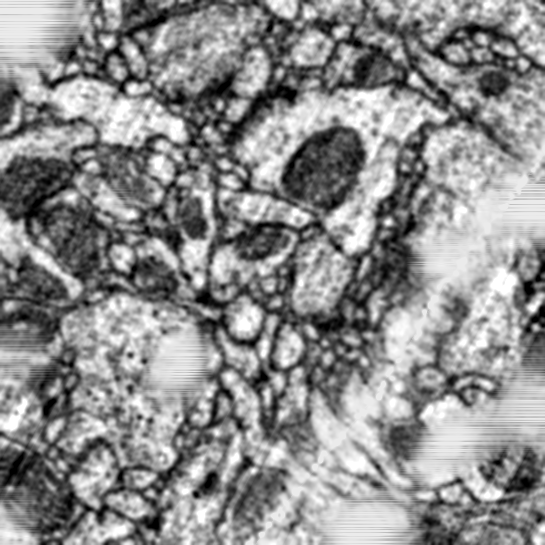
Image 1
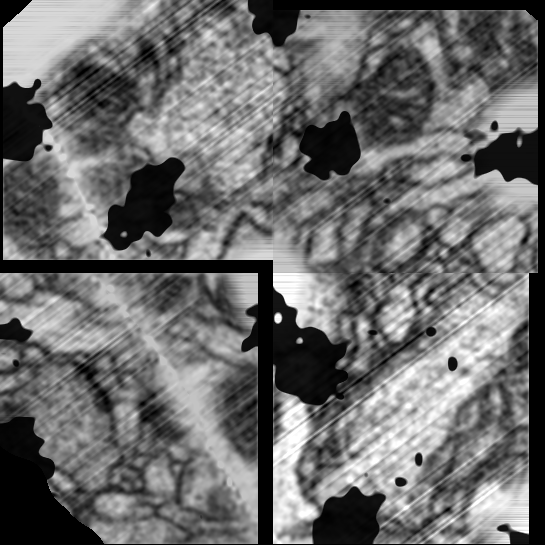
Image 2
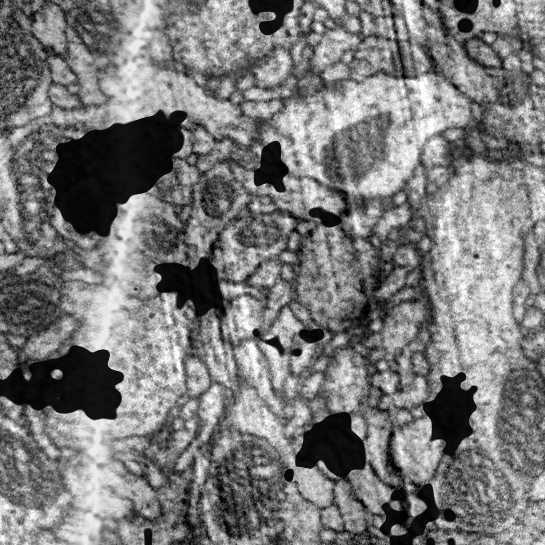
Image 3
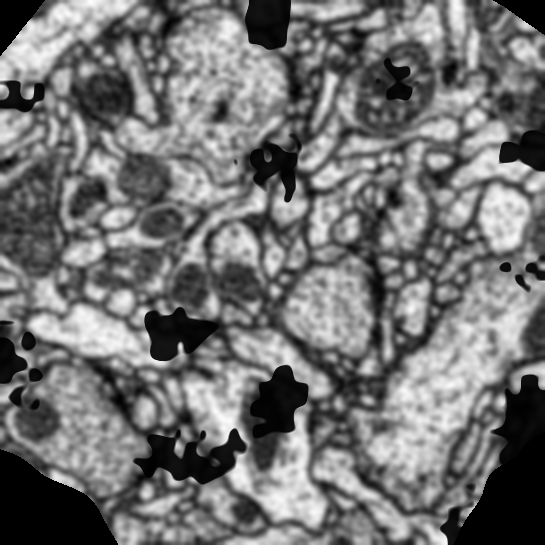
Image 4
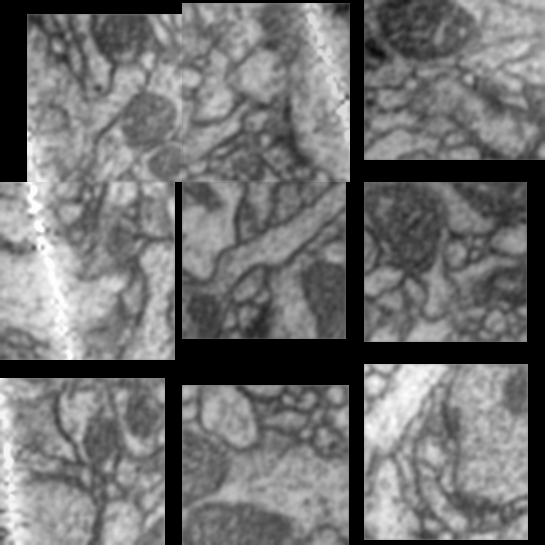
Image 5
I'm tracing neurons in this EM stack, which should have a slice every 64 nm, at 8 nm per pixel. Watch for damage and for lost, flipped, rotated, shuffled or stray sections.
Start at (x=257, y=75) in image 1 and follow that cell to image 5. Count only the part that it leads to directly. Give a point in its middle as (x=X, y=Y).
(x=431, y=451)

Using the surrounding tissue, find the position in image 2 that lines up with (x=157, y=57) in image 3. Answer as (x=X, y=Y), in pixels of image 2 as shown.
(x=33, y=349)

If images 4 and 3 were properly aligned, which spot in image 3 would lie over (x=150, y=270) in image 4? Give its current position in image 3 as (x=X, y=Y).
(x=178, y=187)

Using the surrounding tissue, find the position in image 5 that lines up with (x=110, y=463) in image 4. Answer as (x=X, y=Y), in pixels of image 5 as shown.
(x=499, y=473)

